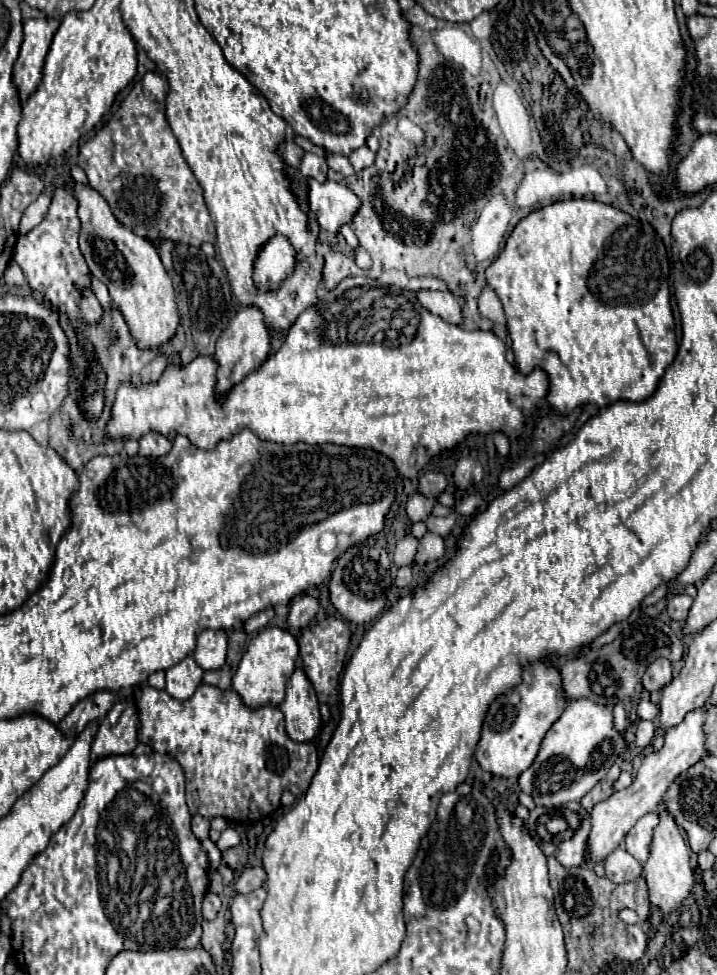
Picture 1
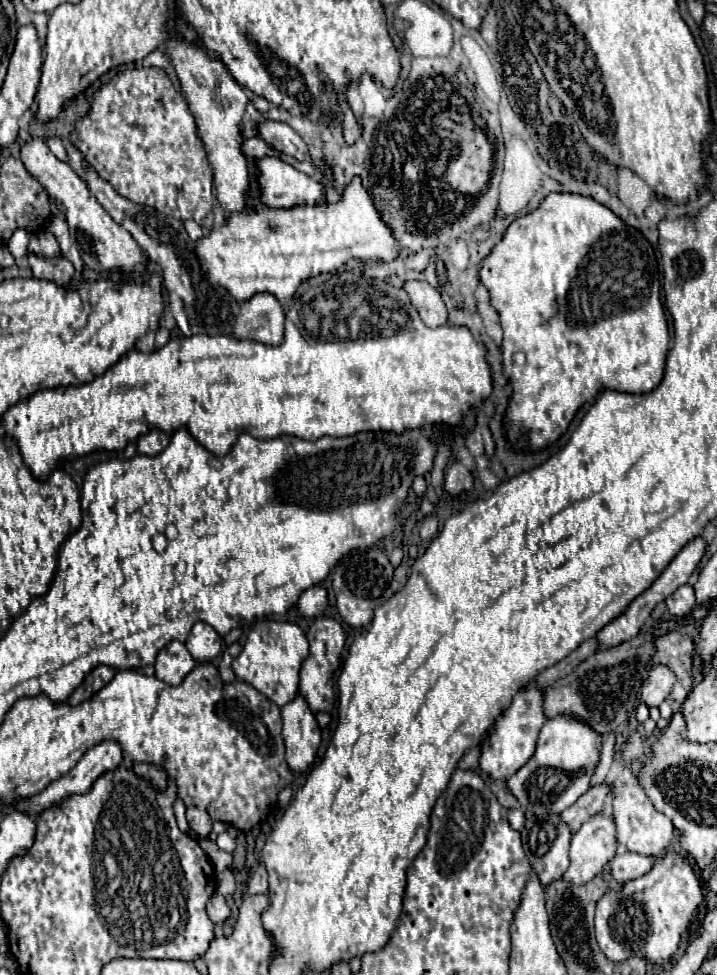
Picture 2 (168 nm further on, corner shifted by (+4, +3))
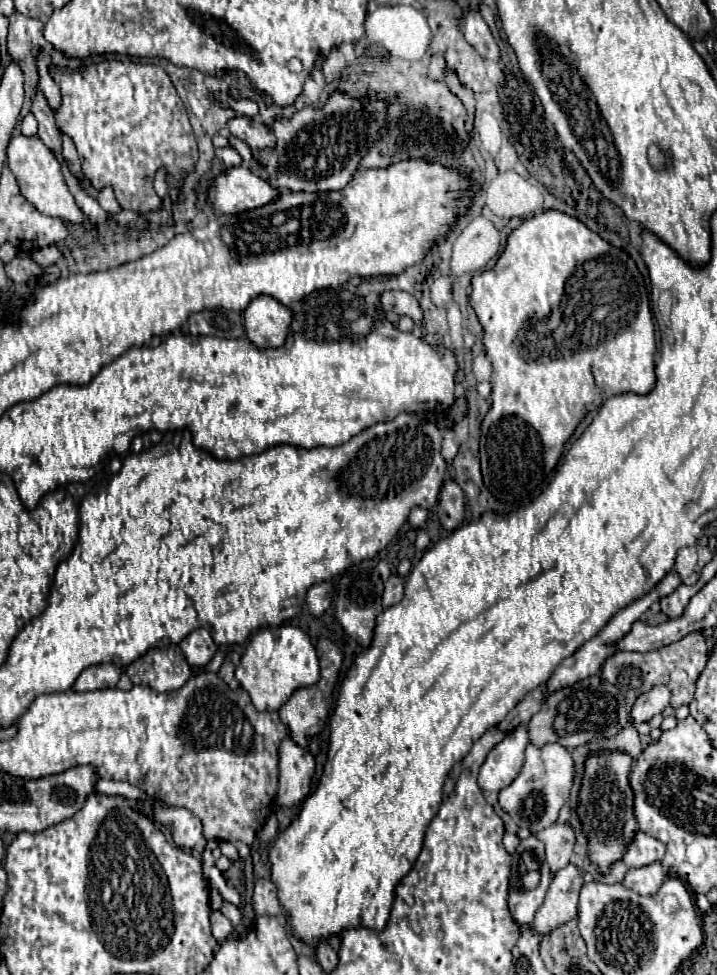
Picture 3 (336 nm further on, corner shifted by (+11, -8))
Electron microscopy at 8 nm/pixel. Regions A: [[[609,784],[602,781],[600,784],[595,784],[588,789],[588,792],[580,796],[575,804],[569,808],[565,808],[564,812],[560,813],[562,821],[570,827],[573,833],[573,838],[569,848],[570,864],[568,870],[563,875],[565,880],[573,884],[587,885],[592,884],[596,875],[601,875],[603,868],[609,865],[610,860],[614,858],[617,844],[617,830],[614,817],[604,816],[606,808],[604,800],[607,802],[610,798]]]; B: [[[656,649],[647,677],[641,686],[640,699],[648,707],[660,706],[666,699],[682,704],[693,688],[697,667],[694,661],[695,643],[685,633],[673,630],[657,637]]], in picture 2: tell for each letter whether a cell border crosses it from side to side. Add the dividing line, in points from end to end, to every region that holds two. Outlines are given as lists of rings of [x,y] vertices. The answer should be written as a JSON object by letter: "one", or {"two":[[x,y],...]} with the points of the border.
{"A":{"two":[[603,811],[597,811],[573,833]]},"B":{"two":[[651,665],[653,663],[661,663],[675,676],[675,682],[671,687],[669,698]]}}

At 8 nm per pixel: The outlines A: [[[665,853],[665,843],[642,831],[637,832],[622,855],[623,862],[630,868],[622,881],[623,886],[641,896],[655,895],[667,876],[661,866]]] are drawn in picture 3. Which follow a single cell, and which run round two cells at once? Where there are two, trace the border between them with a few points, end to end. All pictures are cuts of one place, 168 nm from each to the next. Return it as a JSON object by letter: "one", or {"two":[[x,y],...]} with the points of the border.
{"A":{"two":[[660,862],[655,861],[643,866],[630,868]]}}

